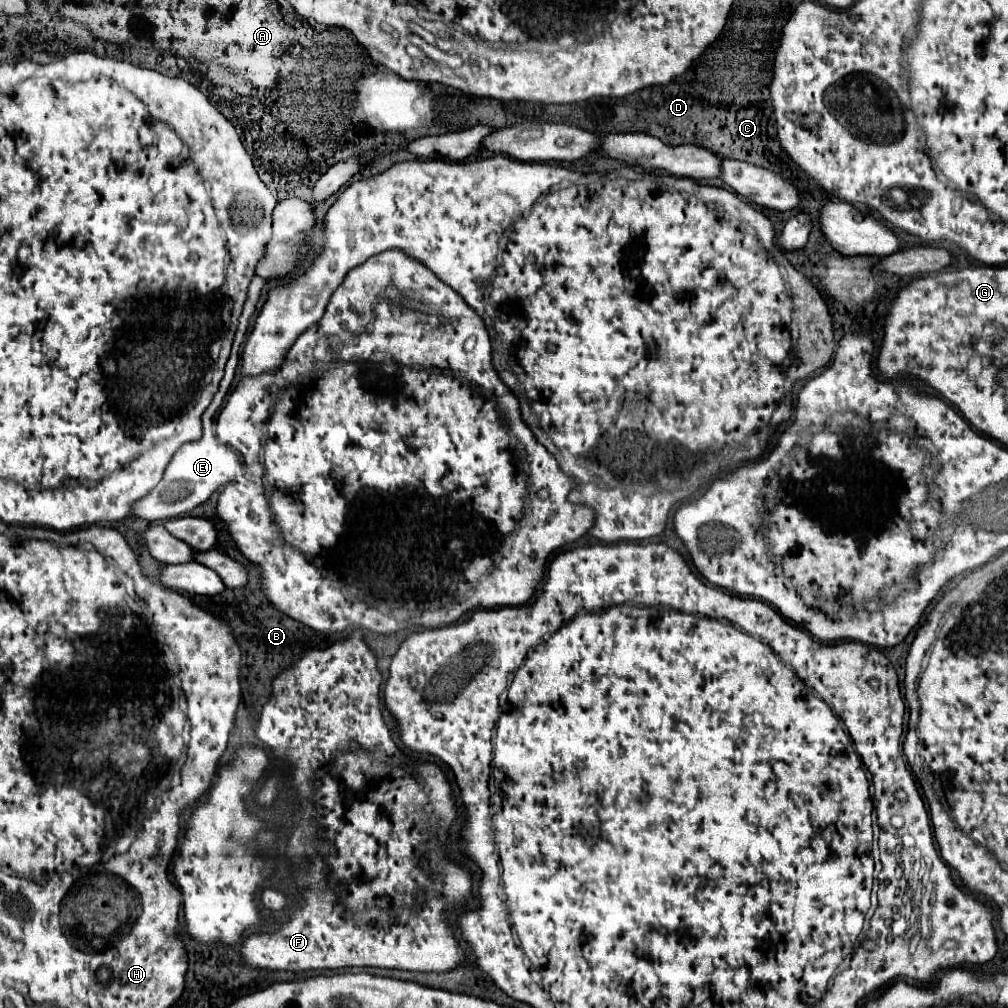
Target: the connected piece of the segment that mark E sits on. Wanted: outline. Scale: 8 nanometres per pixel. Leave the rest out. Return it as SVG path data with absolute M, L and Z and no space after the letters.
M253 277L251 285L249 285L249 293L247 293L247 301L245 301L245 307L243 307L243 313L239 317L239 329L235 333L235 341L233 341L233 349L231 349L231 357L225 365L225 377L221 379L221 385L219 385L219 391L215 393L211 405L205 409L203 413L203 437L199 441L193 441L193 443L187 443L183 445L175 455L173 459L169 461L167 469L165 469L165 475L161 479L161 483L157 487L153 487L153 491L149 491L149 495L145 495L145 499L139 499L137 503L133 503L133 517L139 517L139 519L145 519L145 521L165 521L165 519L175 519L175 517L181 517L185 515L187 511L195 509L197 505L205 503L213 491L217 491L219 487L227 485L229 481L233 481L239 471L243 469L237 453L233 449L229 449L225 443L219 441L217 433L215 433L215 415L231 387L231 381L233 381L233 375L235 375L235 367L239 363L239 353L241 353L241 345L243 345L243 339L245 339L245 333L247 333L247 327L249 327L249 317L253 315L255 311L255 303L259 301L259 295L265 287L265 279L261 277Z

